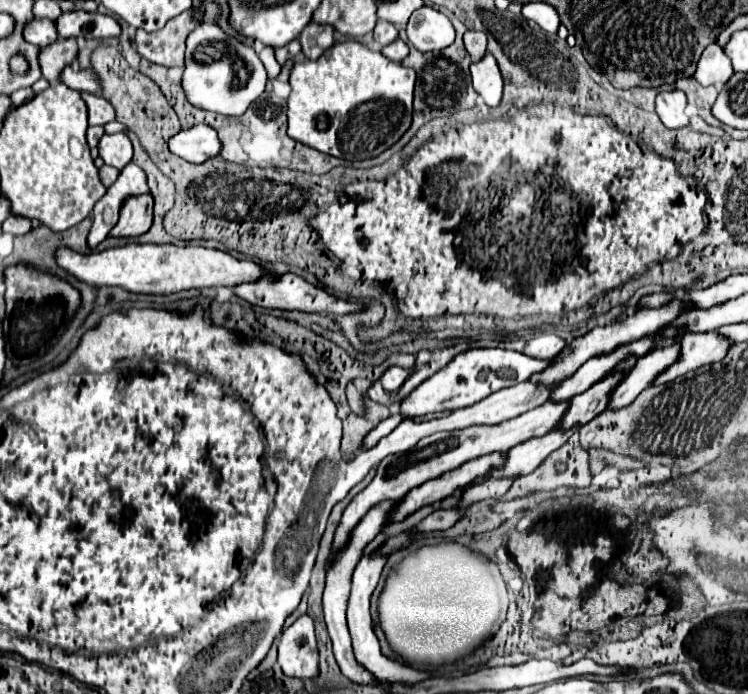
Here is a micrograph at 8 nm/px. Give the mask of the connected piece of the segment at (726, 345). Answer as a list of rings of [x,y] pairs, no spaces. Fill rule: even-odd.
[[[716,330],[714,332],[686,332],[682,338],[682,346],[684,346],[684,358],[680,358],[680,362],[672,366],[672,370],[668,370],[664,378],[656,378],[654,384],[672,382],[672,378],[686,374],[688,370],[696,370],[704,364],[720,362],[728,354],[732,342]]]

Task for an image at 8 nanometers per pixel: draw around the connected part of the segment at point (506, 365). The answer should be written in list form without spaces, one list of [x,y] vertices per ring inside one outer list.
[[[470,348],[466,352],[460,352],[442,370],[438,370],[434,376],[430,376],[418,388],[414,388],[412,394],[402,400],[400,412],[380,422],[376,430],[368,434],[368,438],[364,440],[364,448],[372,448],[382,436],[388,436],[400,424],[400,418],[416,418],[430,412],[444,412],[444,410],[458,410],[464,406],[472,406],[482,398],[490,396],[492,392],[516,386],[528,380],[532,374],[546,370],[552,364],[554,360],[538,360],[538,358],[530,358],[526,354],[502,350],[502,348]]]

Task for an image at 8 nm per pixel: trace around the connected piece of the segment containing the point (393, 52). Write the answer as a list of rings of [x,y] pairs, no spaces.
[[[398,38],[398,40],[394,40],[392,44],[384,46],[384,48],[382,48],[382,54],[384,54],[386,58],[390,58],[392,62],[402,62],[402,60],[408,56],[408,46]]]

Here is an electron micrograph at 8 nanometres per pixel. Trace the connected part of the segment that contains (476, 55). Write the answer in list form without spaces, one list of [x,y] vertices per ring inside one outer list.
[[[466,32],[464,34],[464,44],[468,54],[472,56],[472,62],[480,62],[486,54],[486,34],[484,32]]]

